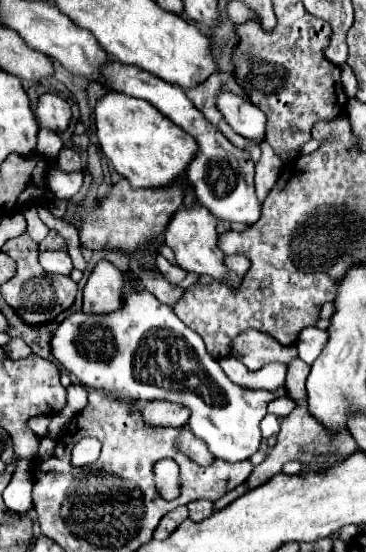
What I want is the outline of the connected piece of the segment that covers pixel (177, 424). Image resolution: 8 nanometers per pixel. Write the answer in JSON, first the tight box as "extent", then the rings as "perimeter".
{"extent":[142,402,188,428],"perimeter":[[[142,402],[142,416],[152,426],[182,428],[188,422],[188,408],[172,402]]]}

